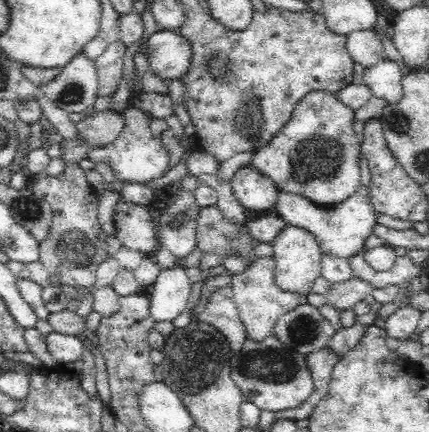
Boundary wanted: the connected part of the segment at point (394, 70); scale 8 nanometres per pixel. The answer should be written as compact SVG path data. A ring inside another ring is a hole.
M385 58L382 62L367 67L362 80L374 97L383 98L388 103L396 103L403 93L404 72L400 64Z

